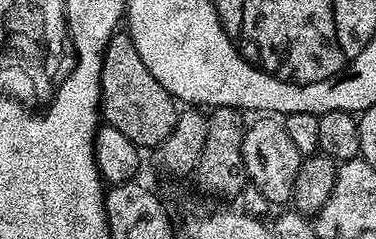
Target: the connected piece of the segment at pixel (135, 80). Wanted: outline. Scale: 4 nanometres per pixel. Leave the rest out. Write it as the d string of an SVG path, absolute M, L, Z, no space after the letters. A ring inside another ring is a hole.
M115 32L108 40L102 54L100 88L100 114L105 125L124 132L124 136L128 136L132 144L140 148L157 148L172 132L180 113L179 103L167 92L164 84L160 84L160 80L156 80L156 76L148 72L144 60L140 60L140 52L136 52L136 44L132 44L129 33Z

